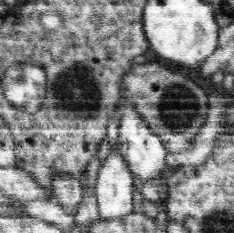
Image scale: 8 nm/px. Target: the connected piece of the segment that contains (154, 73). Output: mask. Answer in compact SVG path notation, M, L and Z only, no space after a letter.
M157 63L130 68L119 80L121 95L128 101L128 108L144 119L150 130L162 139L168 152L184 152L202 124L207 121L209 98L203 87L192 78L170 70Z

